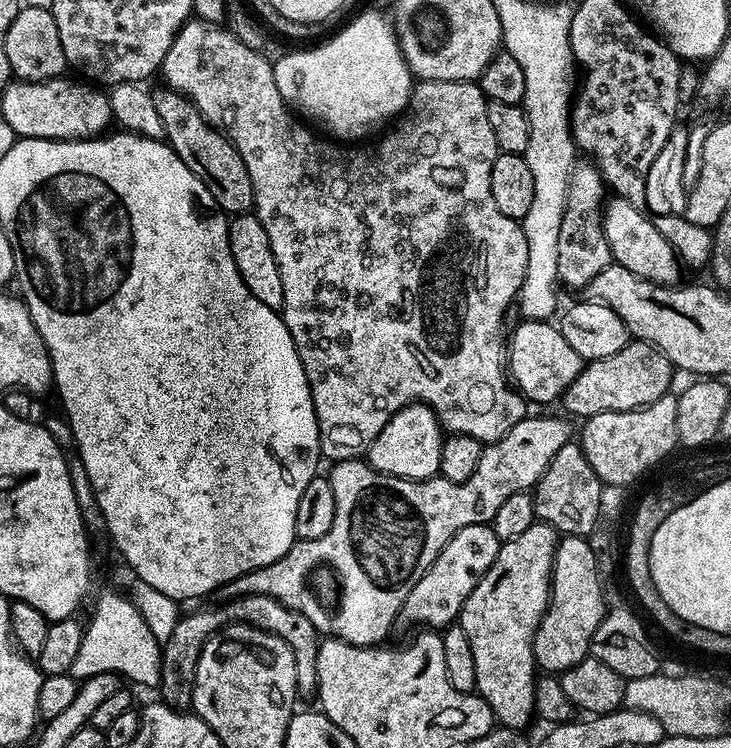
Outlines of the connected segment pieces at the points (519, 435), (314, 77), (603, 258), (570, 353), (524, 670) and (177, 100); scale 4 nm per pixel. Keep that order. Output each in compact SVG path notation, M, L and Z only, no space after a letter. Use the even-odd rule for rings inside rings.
M525 415L501 440L487 445L478 462L478 470L466 478L466 482L455 484L442 475L435 475L431 480L407 480L390 474L382 474L368 465L367 459L349 458L335 461L332 469L326 472L331 488L334 489L334 526L322 534L322 538L297 540L292 549L278 562L250 570L229 584L222 592L225 597L266 594L274 597L290 610L298 610L314 622L321 634L328 638L345 640L348 644L376 646L388 636L392 623L397 623L400 607L404 605L406 594L414 590L414 582L426 574L426 570L438 558L442 546L462 530L462 526L487 524L498 514L498 506L510 498L510 494L529 491L542 478L550 466L554 454L562 450L573 439L574 428L555 420L552 416ZM320 568L331 569L339 596L334 601L322 602L315 592L313 576Z
M364 12L347 24L348 21L331 38L315 46L305 47L308 48L305 52L285 51L284 55L273 63L272 69L278 94L282 94L285 104L297 113L305 112L306 115L312 116L311 123L321 124L329 132L325 132L329 137L340 142L360 142L363 141L360 140L363 136L368 136L371 132L379 133L408 107L414 77L408 69L408 63L404 61L396 29L389 17L387 20L380 12Z
M591 162L577 163L568 179L566 190L566 210L562 214L562 230L558 230L558 280L561 285L568 288L587 289L588 283L594 274L602 274L606 266L613 263L611 248L607 244L606 234L603 232L604 206L606 203L606 185L604 177L600 175L595 164Z
M524 320L517 328L511 329L510 339L506 344L506 368L525 401L536 404L548 404L551 400L559 401L563 397L566 386L578 378L582 367L580 355L573 350L570 342L562 338L559 327L555 323L543 320Z
M539 522L532 523L530 530L522 530L518 538L503 541L498 558L494 558L486 574L482 574L478 586L470 590L470 598L466 598L458 617L459 626L466 630L466 638L470 638L470 650L474 653L476 692L488 703L493 717L505 728L524 730L536 710L534 690L538 669L532 643L544 611L548 608L548 596L552 593L552 563L556 557L557 543L556 529Z
M171 90L157 91L154 95L154 106L158 106L158 114L162 118L166 143L170 145L190 166L190 170L210 190L216 207L225 214L248 214L253 211L254 190L250 182L250 174L246 174L246 162L242 162L242 154L233 146L225 133L215 129L208 119L196 109L195 104L187 96Z

